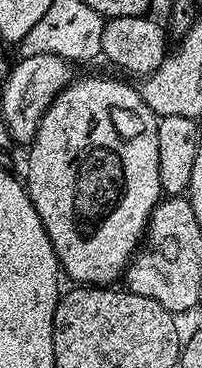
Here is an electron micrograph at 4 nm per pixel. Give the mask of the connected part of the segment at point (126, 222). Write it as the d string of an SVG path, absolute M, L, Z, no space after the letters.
M97 75L91 76L90 79L74 78L69 86L59 92L51 106L46 109L45 116L41 118L41 124L35 133L33 142L27 147L27 151L29 151L27 190L29 200L33 202L43 221L43 229L51 241L53 252L57 255L60 270L64 274L66 271L74 279L72 281L74 284L99 287L116 284L116 279L118 282L124 276L125 268L128 267L130 259L137 254L137 249L145 238L145 229L149 225L149 219L163 198L159 177L158 120L158 116L154 115L153 110L141 100L140 92L135 87L128 87L127 84L120 83L117 79L100 79Z

